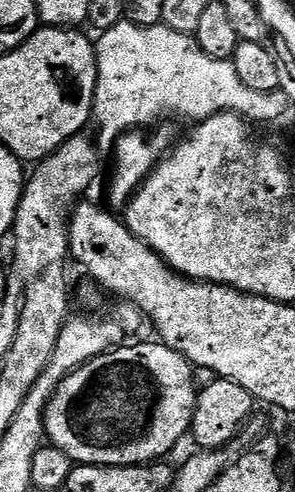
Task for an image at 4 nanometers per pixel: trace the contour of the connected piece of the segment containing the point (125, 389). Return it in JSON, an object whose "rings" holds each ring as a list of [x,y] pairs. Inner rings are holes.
{"rings":[[[131,343],[105,352],[64,378],[54,391],[46,407],[46,436],[49,443],[64,450],[75,465],[100,464],[108,468],[145,466],[166,458],[185,436],[187,439],[194,423],[194,407],[200,391],[199,385],[194,385],[196,369],[168,345],[153,343]]]}

